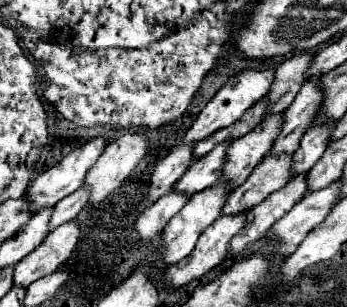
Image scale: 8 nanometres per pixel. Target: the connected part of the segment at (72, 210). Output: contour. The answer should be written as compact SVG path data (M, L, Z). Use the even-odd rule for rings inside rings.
M78 188L76 192L72 192L64 200L60 200L54 206L54 214L52 214L52 220L50 220L50 230L54 230L56 226L60 226L60 224L64 224L72 218L76 218L80 214L80 210L88 204L88 198L90 198L90 192L86 192L86 188Z

